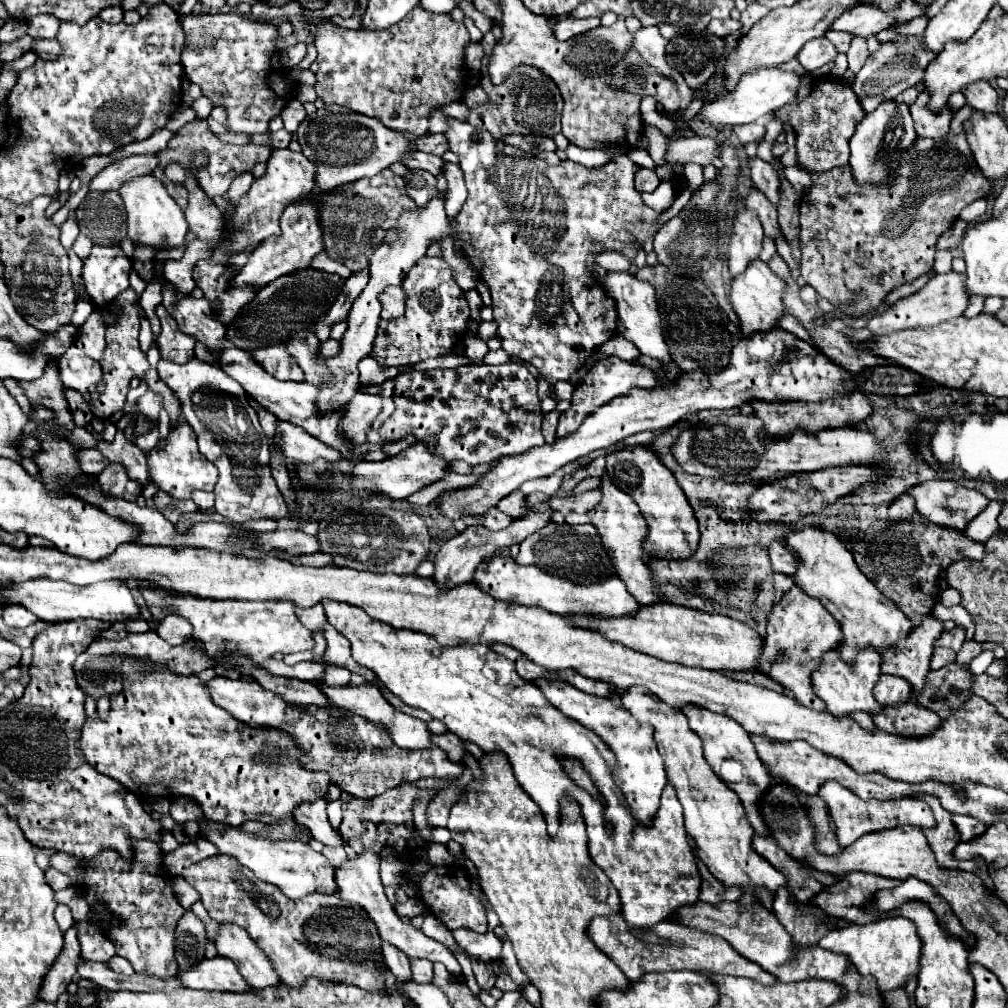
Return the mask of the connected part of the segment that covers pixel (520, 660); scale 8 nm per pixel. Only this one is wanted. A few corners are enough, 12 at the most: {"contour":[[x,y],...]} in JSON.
{"contour":[[496,646],[496,652],[510,658],[518,676],[532,682],[550,674],[530,664],[514,648]]}

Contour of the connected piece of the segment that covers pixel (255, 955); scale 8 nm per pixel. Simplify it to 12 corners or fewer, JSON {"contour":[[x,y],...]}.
{"contour":[[220,924],[214,946],[252,988],[280,982],[244,928]]}

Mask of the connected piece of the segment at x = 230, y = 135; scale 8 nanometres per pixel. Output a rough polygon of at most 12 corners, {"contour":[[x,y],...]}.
{"contour":[[214,134],[222,142],[250,144],[250,134]]}

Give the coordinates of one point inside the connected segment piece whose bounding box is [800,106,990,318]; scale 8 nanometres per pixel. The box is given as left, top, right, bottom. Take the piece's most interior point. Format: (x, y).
(867, 239)

